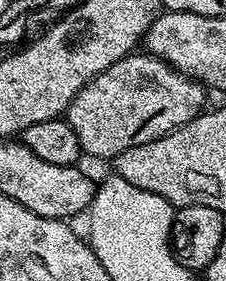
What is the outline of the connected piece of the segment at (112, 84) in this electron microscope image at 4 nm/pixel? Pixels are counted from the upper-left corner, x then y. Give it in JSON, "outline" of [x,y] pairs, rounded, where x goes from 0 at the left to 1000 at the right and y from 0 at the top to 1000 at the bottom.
{"outline":[[[597,185],[425,267],[332,342],[283,416],[354,498],[367,552],[496,569],[531,541],[602,527],[602,512],[655,512],[655,498],[832,441],[898,402],[912,335],[916,310],[761,242],[721,206]]]}

